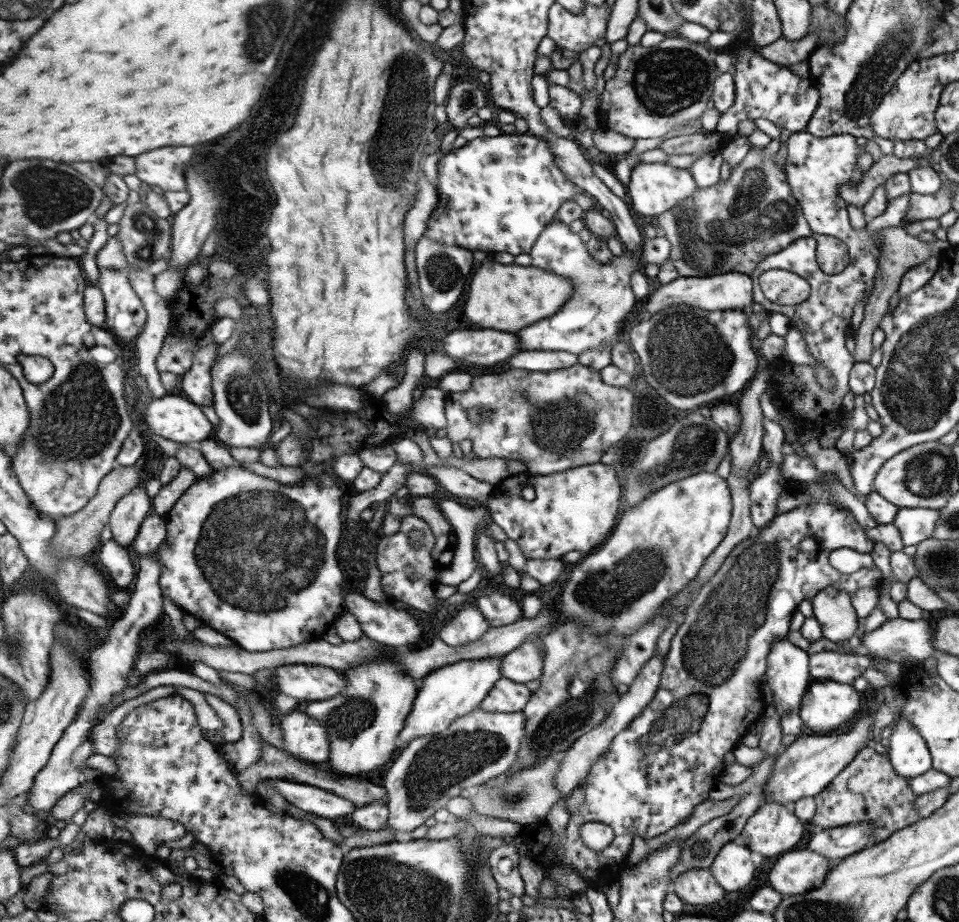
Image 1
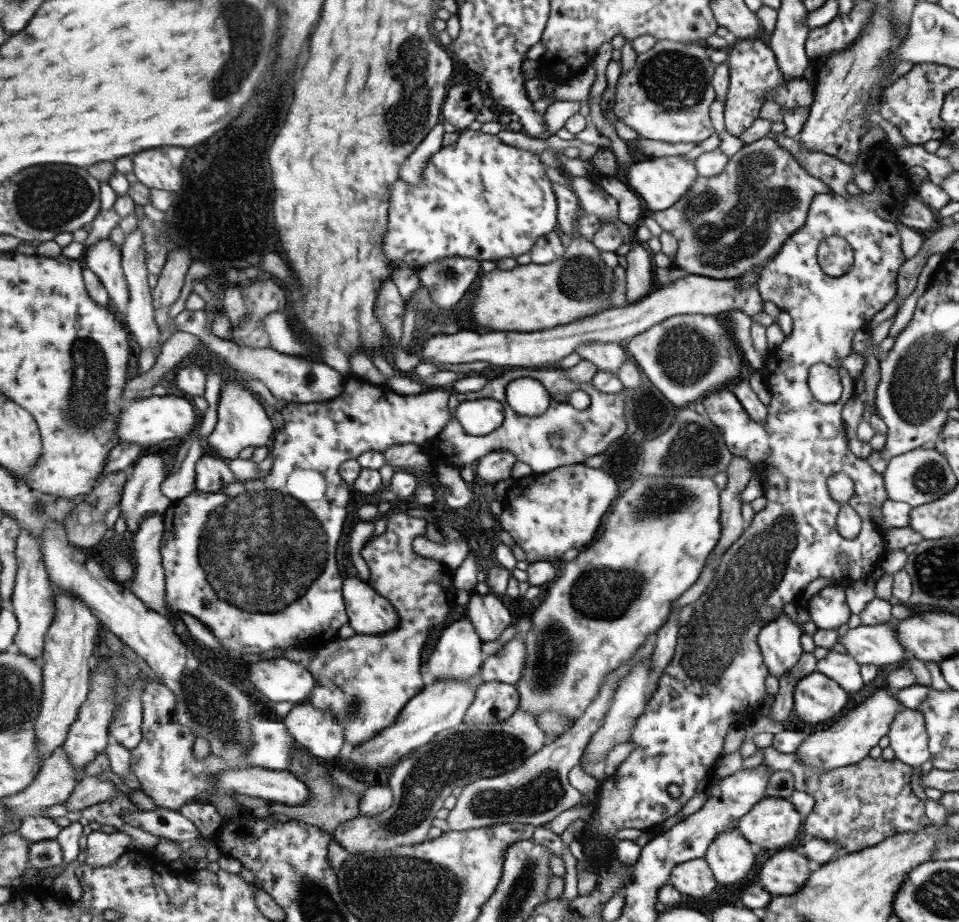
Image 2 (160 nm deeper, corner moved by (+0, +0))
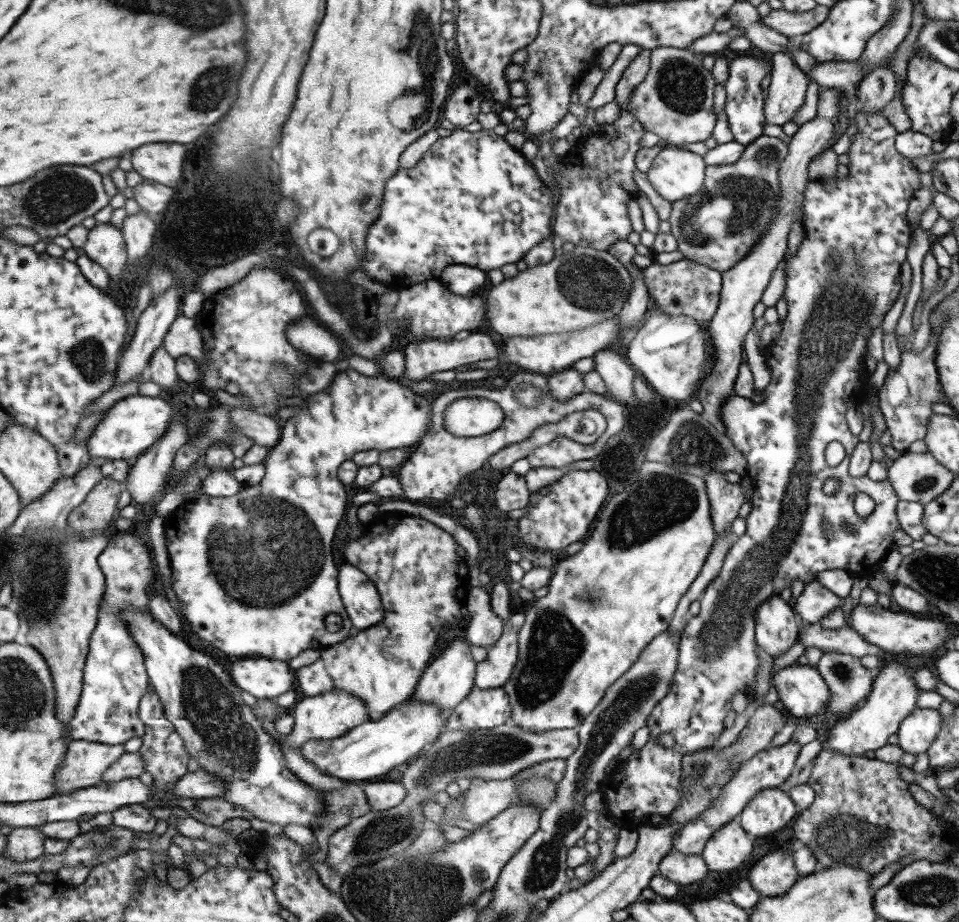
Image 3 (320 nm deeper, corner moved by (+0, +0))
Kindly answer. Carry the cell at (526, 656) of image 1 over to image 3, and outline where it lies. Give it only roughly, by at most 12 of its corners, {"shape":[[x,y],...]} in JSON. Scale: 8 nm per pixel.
{"shape":[[511,614],[501,638],[478,662],[476,686],[504,687],[520,659],[527,616]]}

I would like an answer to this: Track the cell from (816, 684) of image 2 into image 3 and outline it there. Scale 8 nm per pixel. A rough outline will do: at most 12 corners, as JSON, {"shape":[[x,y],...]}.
{"shape":[[795,662],[772,677],[778,701],[807,720],[829,691],[814,666]]}

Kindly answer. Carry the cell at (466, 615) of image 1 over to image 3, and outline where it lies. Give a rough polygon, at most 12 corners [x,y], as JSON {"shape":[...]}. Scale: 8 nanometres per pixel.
{"shape":[[456,638],[412,698],[451,712],[476,686],[470,641]]}

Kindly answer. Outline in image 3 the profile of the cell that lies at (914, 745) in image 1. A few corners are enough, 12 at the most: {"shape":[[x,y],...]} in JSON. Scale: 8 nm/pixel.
{"shape":[[914,708],[896,730],[898,746],[921,754],[941,728],[937,709]]}

